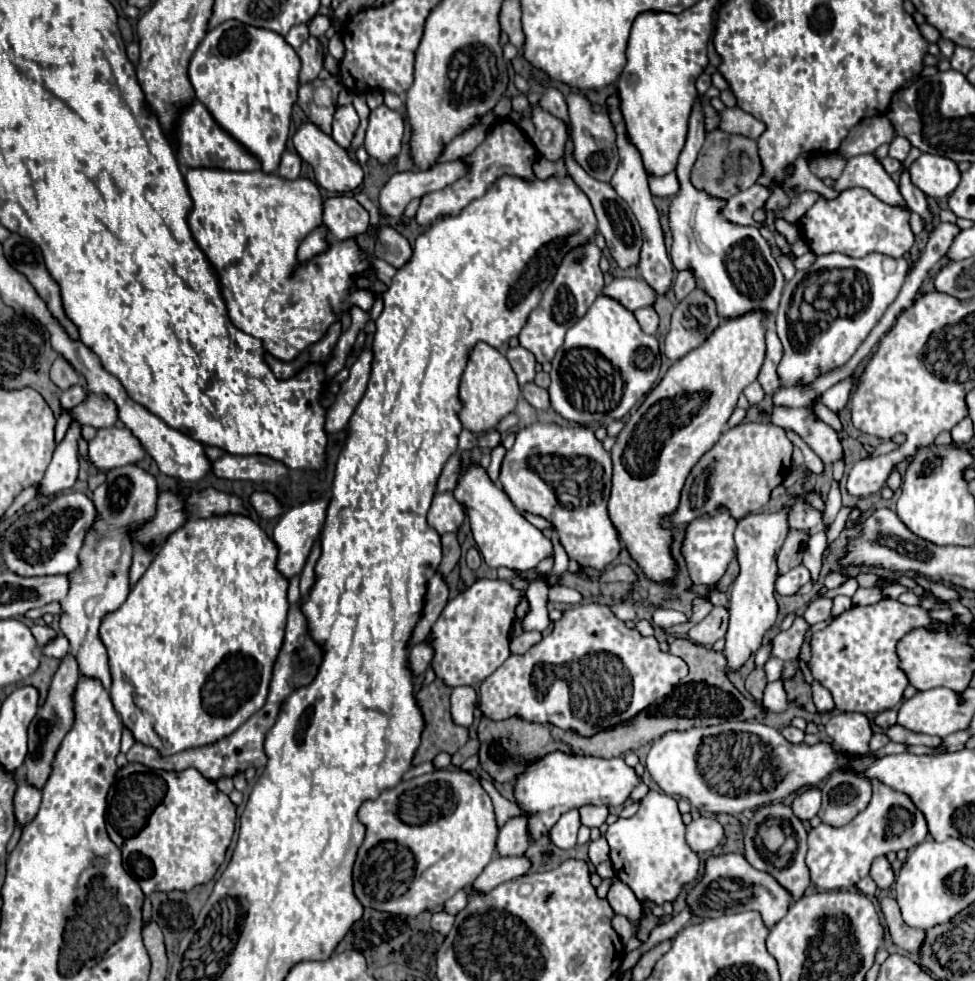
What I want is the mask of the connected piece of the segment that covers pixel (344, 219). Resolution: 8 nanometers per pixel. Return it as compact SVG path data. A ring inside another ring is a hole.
M334 195L324 199L324 223L328 225L332 239L348 241L366 233L370 215L352 195Z

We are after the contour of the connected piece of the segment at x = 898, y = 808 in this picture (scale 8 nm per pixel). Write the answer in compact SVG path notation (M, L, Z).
M872 781L872 799L868 807L850 823L842 827L820 823L808 833L806 865L810 869L810 879L820 891L852 889L862 877L868 875L874 857L886 855L888 851L916 847L926 839L926 835L926 819L920 809L916 809L912 799L906 793L888 789L888 785L880 785L880 781Z

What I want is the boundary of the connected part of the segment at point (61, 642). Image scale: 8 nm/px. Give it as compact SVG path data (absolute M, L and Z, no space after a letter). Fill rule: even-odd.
M60 633L60 635L56 635L50 643L46 643L44 647L40 647L40 651L44 653L44 655L48 655L48 657L64 657L66 655L66 651L68 651L68 639Z

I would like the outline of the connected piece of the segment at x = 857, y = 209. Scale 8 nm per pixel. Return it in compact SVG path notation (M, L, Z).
M846 189L838 199L818 201L802 219L802 237L816 255L844 253L848 257L866 257L868 253L884 253L888 257L904 257L914 243L908 225L910 213L890 207L876 199L868 189Z

